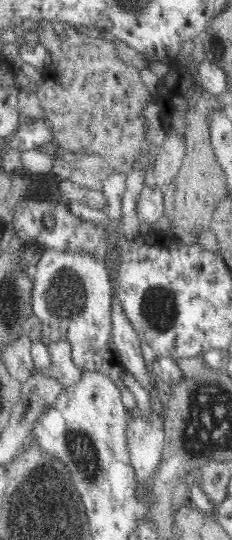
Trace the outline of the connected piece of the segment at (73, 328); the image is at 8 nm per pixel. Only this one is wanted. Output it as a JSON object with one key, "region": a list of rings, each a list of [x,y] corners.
{"region":[[[46,248],[34,267],[32,289],[32,313],[41,321],[42,333],[46,339],[42,343],[50,345],[62,338],[68,340],[76,367],[83,372],[98,371],[110,377],[120,388],[126,411],[131,412],[137,408],[136,399],[120,379],[125,369],[111,338],[114,289],[106,263],[88,252]]]}

